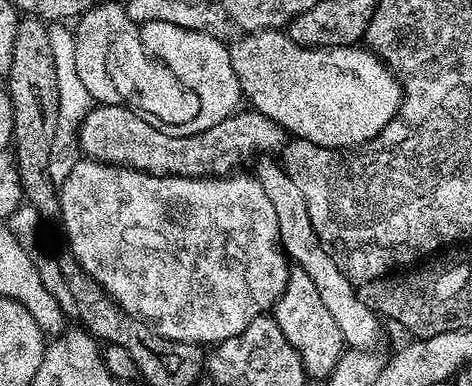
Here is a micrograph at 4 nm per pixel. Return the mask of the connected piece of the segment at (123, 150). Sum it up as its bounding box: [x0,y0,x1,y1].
[80,105,286,175]

